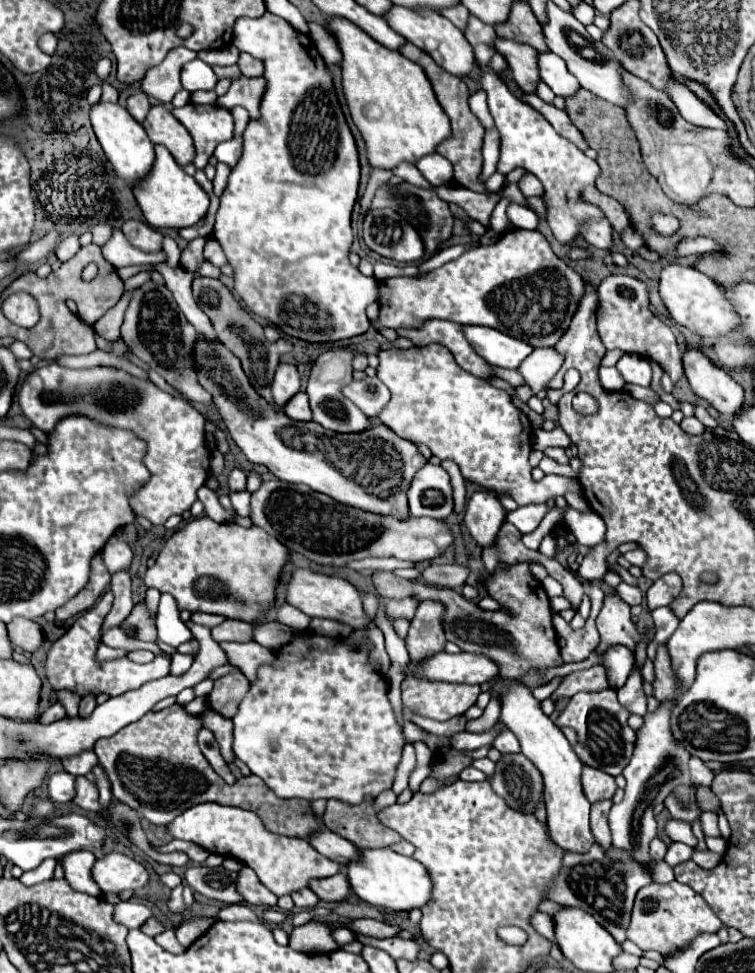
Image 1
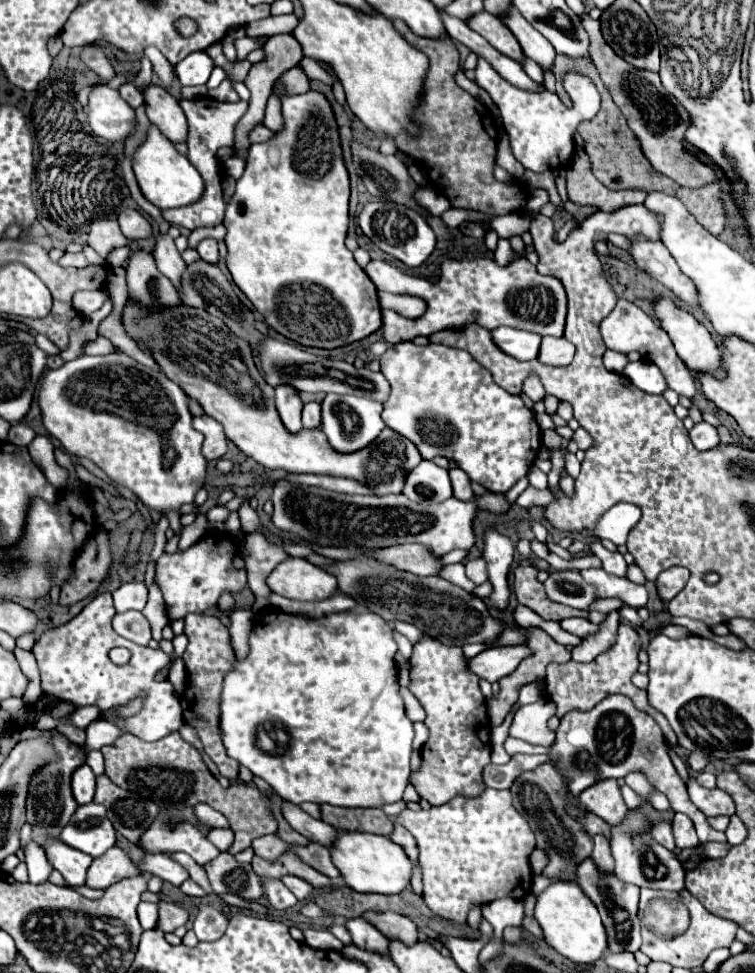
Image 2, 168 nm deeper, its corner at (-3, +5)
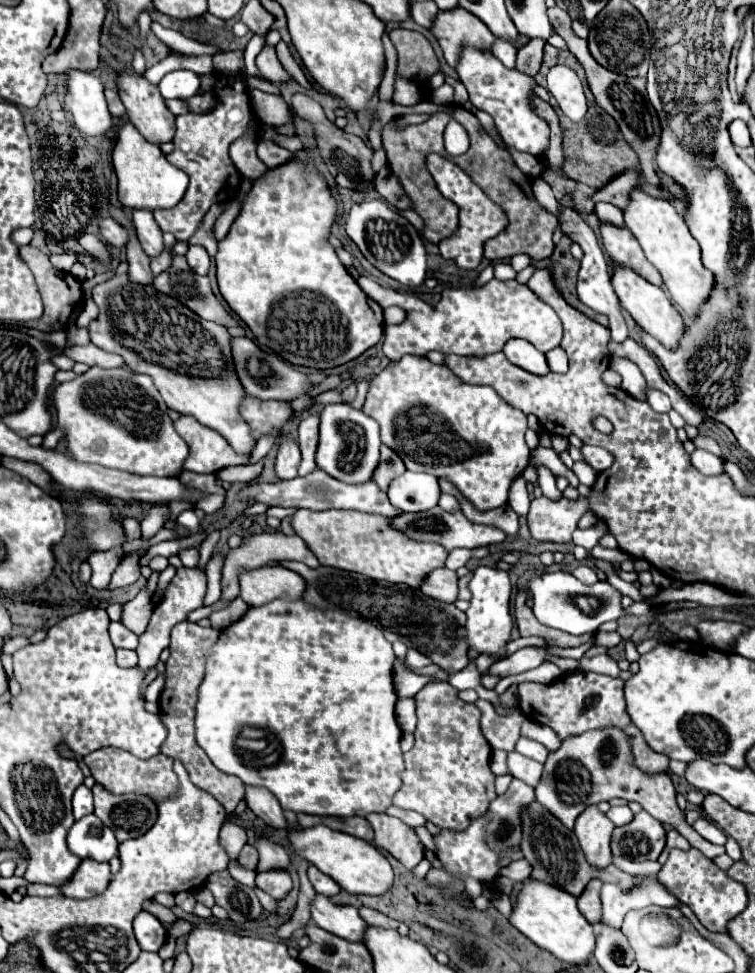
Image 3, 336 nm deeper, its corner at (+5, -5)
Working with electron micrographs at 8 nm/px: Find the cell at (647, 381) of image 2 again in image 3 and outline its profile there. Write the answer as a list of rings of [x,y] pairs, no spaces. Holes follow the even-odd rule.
[[[652,387],[646,389],[646,403],[648,403],[654,411],[658,411],[658,413],[668,413],[668,411],[672,409],[668,395],[664,395],[662,391],[652,389]]]

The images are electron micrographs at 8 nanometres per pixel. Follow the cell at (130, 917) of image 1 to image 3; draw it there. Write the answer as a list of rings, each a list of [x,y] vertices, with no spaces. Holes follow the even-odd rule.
[[[140,911],[134,919],[134,935],[144,951],[158,951],[166,941],[168,931],[154,915],[150,915],[148,911]]]

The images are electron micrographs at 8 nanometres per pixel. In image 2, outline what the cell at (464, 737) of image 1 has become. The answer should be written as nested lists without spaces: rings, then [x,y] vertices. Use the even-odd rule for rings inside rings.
[[[540,699],[532,705],[520,707],[520,711],[514,715],[510,735],[516,739],[522,739],[532,745],[550,747],[554,743],[556,733],[548,729],[548,719],[554,715],[554,703]]]

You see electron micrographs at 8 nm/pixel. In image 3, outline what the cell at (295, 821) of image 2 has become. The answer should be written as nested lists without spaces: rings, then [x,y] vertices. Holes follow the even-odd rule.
[[[246,787],[246,801],[248,801],[248,807],[256,813],[256,817],[262,819],[268,827],[286,829],[284,811],[278,799],[270,795],[270,791],[262,791],[262,787]]]

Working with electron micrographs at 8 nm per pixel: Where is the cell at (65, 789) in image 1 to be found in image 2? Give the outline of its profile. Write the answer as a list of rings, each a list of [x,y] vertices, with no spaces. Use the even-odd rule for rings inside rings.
[[[82,765],[72,775],[72,793],[80,805],[86,805],[94,799],[96,777],[88,765]]]

